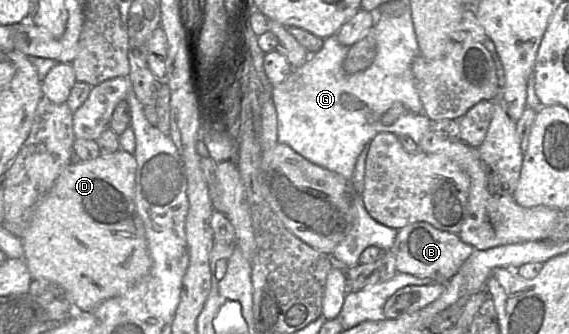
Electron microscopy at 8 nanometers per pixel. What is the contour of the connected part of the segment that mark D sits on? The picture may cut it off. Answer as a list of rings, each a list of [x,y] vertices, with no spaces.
[[[119,149],[112,155],[100,155],[89,161],[72,161],[62,170],[51,190],[36,206],[28,227],[21,238],[24,250],[23,259],[32,279],[44,279],[60,287],[76,311],[90,312],[103,301],[124,294],[146,277],[152,268],[153,261],[150,256],[144,225],[135,206],[136,169],[137,161],[134,154],[130,154],[122,149]]]

